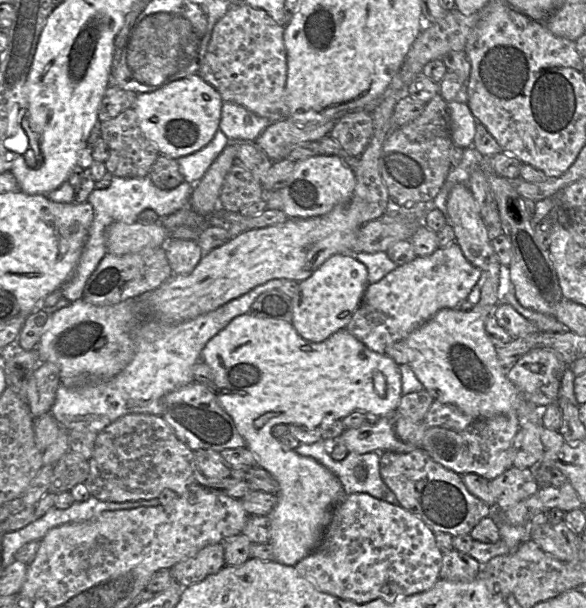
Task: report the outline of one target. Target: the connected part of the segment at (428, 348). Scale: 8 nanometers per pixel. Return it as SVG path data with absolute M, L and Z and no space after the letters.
M475 306L467 311L455 308L439 310L405 339L415 351L415 359L409 365L434 400L453 405L474 419L516 413L520 427L526 422L539 425L544 448L558 450L565 442L563 436L559 431L543 426L540 418L542 409L527 400L508 379L496 348L485 331L485 321L495 307Z

